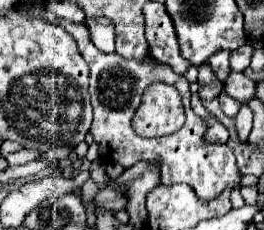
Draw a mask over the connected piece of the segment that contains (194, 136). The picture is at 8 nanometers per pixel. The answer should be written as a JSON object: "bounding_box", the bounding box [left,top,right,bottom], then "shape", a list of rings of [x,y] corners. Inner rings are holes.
{"bounding_box":[62,20,240,200],"shape":[[[62,20],[66,30],[74,36],[78,46],[84,46],[84,60],[90,64],[90,96],[92,96],[92,106],[94,106],[94,120],[90,134],[94,142],[100,146],[100,156],[106,158],[112,164],[120,164],[122,168],[130,168],[136,162],[150,162],[160,168],[160,182],[162,184],[172,184],[172,182],[186,182],[196,190],[196,194],[204,200],[212,200],[218,196],[224,188],[238,188],[240,186],[240,172],[236,166],[234,152],[226,144],[208,144],[204,142],[204,134],[208,130],[208,124],[196,116],[190,108],[190,90],[188,82],[184,76],[174,74],[168,66],[158,68],[158,62],[148,56],[144,62],[140,60],[128,60],[118,54],[104,54],[100,52],[88,36],[88,30],[84,24],[72,24],[68,20]],[[152,82],[168,82],[176,86],[182,106],[186,112],[186,122],[184,126],[162,138],[142,138],[134,132],[132,128],[132,118],[134,112],[138,110],[142,102],[144,90]]]}

